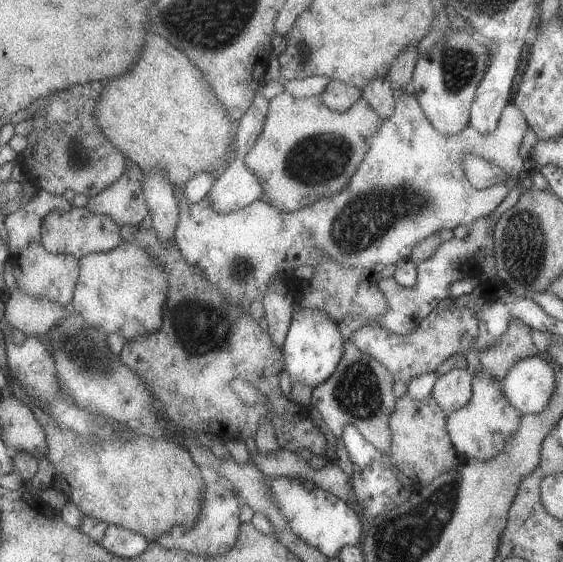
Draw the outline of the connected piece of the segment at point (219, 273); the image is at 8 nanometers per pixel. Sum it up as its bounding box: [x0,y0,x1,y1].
[174,89,530,306]

